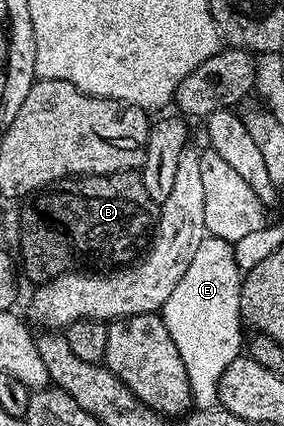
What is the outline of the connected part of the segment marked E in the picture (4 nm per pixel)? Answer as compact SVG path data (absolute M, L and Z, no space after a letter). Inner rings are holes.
M208 234L164 303L164 325L170 330L170 338L174 338L174 346L178 346L178 354L182 354L182 366L186 366L186 378L190 378L192 403L197 409L219 405L222 374L226 374L226 366L240 357L245 347L240 315L241 283L242 273L236 265L232 244Z

